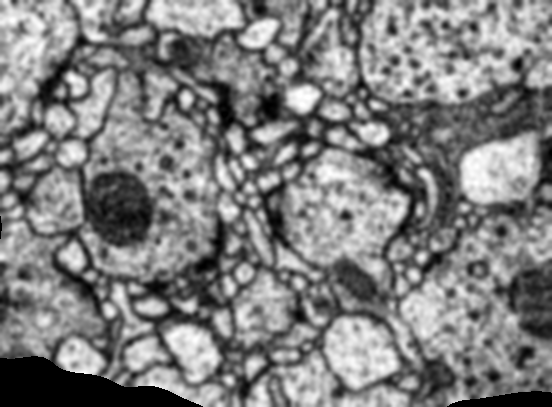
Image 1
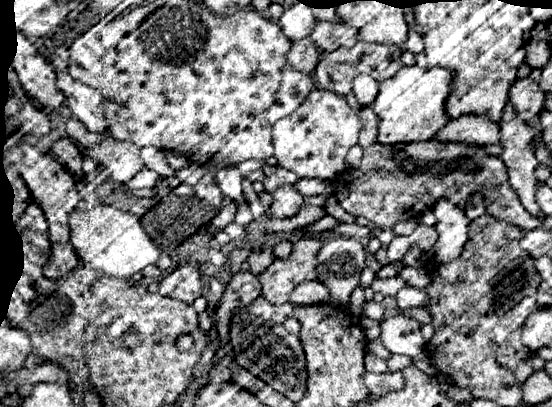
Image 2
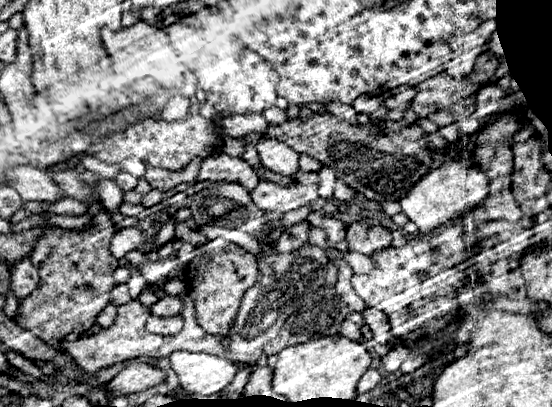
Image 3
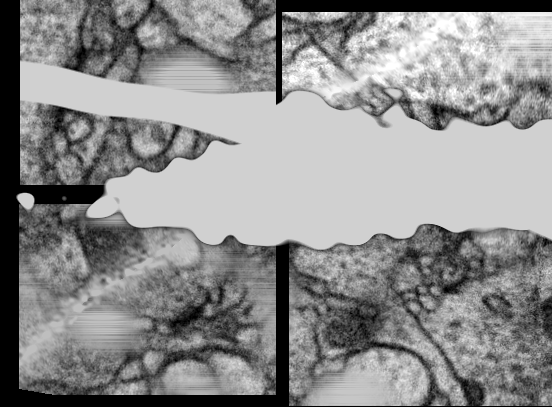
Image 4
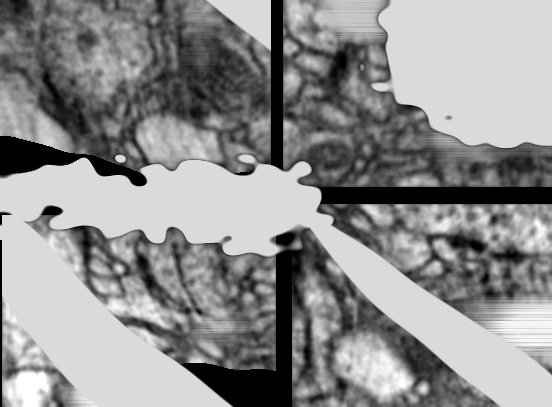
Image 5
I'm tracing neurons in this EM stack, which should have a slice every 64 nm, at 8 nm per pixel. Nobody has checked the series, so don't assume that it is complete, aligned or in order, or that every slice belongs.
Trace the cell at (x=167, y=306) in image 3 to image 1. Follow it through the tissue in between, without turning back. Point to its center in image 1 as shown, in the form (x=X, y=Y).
(x=244, y=274)

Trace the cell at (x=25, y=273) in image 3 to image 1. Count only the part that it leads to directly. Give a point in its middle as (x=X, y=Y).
(x=56, y=205)

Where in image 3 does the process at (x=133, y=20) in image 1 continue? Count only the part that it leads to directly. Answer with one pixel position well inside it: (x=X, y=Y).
(x=5, y=46)

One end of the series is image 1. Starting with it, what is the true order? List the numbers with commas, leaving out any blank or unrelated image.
1, 4, 2, 5, 3

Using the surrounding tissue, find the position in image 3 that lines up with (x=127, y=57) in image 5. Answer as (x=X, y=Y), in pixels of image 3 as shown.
(x=379, y=287)

